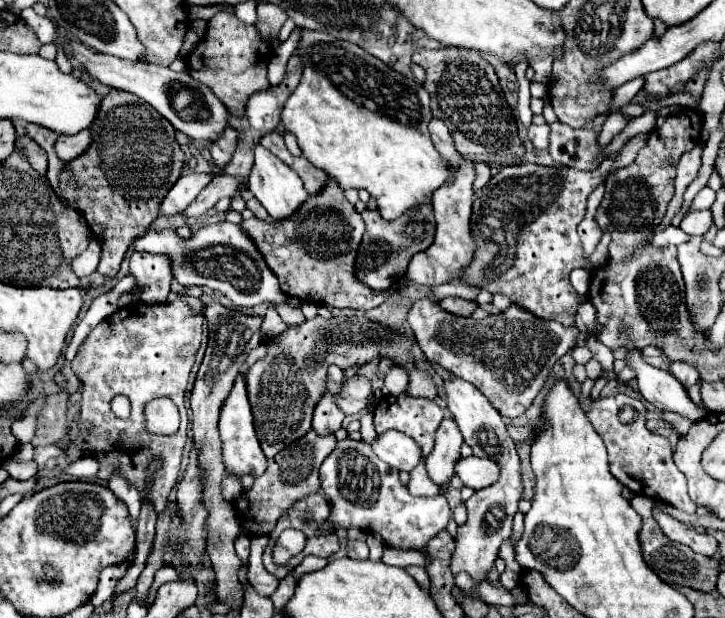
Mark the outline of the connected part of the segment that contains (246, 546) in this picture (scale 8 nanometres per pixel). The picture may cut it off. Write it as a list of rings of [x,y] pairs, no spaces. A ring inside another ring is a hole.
[[[240,534],[236,538],[236,554],[238,554],[238,558],[242,562],[246,562],[248,560],[248,552],[250,552],[250,538],[244,536],[244,534]]]

